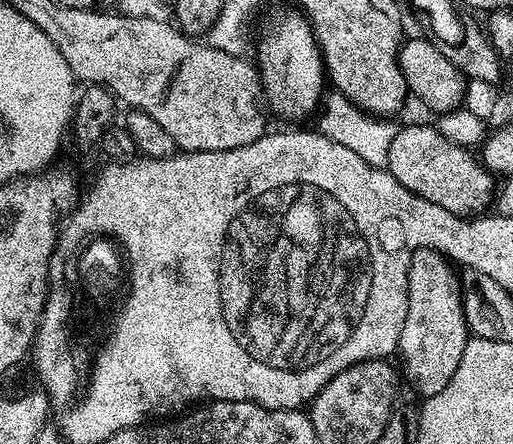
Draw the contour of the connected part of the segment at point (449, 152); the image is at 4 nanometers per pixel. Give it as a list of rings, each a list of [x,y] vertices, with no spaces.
[[[438,125],[402,126],[393,136],[393,144],[389,144],[389,156],[385,167],[397,180],[397,184],[405,184],[409,192],[419,198],[430,200],[432,204],[441,204],[454,214],[479,216],[486,206],[492,205],[497,194],[497,178],[490,170],[483,167],[482,161],[475,158],[466,146],[458,146],[447,140],[439,131]]]

